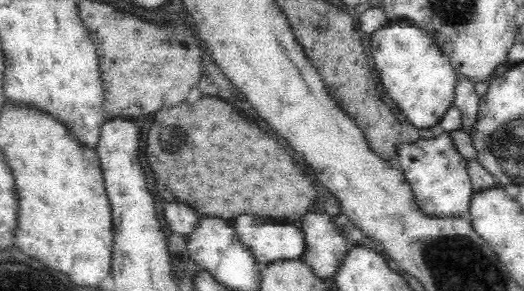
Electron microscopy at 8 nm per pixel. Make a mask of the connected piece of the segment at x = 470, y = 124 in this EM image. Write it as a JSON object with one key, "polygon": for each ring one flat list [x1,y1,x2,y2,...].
{"polygon":[[457,75,455,88,455,107,459,108,462,115,462,130,471,134,477,127,477,115,479,115,480,98,475,92,475,86,468,79]]}

